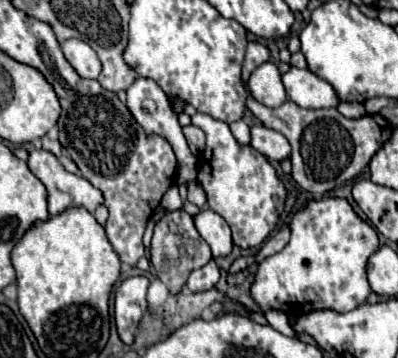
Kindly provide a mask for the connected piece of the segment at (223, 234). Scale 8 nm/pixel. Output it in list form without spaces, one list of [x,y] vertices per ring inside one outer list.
[[[204,208],[198,216],[194,216],[194,222],[196,222],[200,236],[212,248],[214,258],[228,256],[232,252],[232,246],[234,246],[232,232],[230,232],[230,226],[224,222],[224,218],[220,218],[220,214]]]

